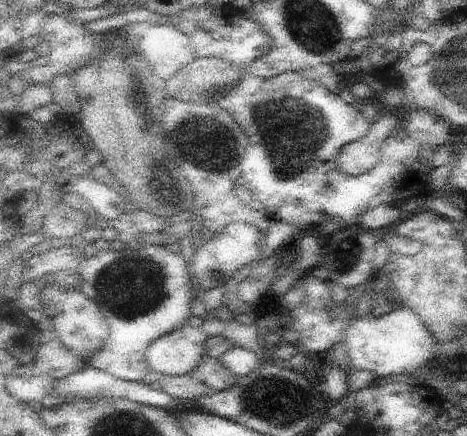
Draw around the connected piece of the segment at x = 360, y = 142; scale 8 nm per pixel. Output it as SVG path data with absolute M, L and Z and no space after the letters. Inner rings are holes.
M391 113L379 115L378 120L370 125L366 136L342 146L337 155L340 171L360 176L372 170L382 158L382 144L390 137L395 127L401 127L396 116Z

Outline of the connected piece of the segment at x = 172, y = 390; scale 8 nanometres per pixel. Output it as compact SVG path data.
M150 370L146 376L144 376L143 383L147 383L152 386L155 378L160 383L160 388L164 390L170 396L183 400L196 400L205 396L210 391L206 384L200 382L199 378L195 378L192 375L157 375Z

